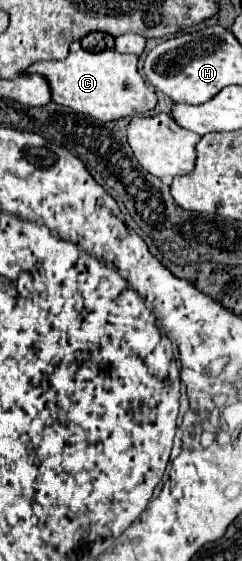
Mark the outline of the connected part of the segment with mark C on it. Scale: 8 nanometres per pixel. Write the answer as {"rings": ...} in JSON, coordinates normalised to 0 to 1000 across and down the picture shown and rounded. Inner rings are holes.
{"rings":[[[331,87],[256,109],[140,112],[116,130],[165,130],[198,141],[223,184],[273,184],[273,191],[347,205],[421,205],[421,216],[603,205],[653,184],[636,155],[603,152],[570,130],[570,98],[512,98],[471,87],[413,94]]]}

